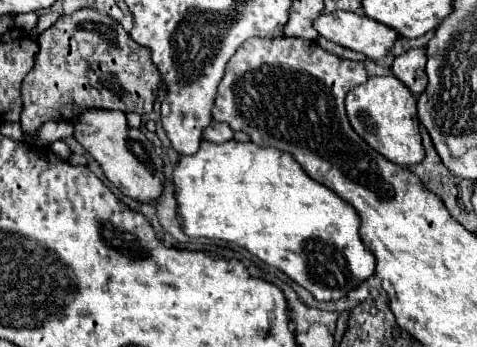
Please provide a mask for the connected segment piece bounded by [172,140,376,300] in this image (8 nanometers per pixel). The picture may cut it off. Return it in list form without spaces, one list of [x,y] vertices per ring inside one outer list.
[[[204,140],[196,154],[180,158],[172,180],[178,186],[178,220],[188,236],[220,238],[240,244],[266,264],[286,272],[318,300],[340,300],[374,274],[376,258],[358,234],[360,216],[354,206],[330,188],[314,182],[286,152],[270,146],[256,146],[254,142],[230,140],[214,144]]]

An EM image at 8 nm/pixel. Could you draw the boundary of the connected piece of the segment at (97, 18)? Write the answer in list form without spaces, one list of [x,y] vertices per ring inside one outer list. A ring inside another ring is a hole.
[[[82,8],[70,16],[60,16],[54,26],[38,36],[40,52],[36,66],[22,82],[22,130],[36,136],[36,130],[48,120],[76,120],[86,110],[122,110],[150,114],[160,74],[150,62],[150,50],[138,46],[130,34],[108,14]]]

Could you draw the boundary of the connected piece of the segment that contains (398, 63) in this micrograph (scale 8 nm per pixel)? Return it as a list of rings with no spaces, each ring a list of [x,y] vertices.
[[[424,48],[406,50],[392,64],[394,76],[400,78],[410,88],[410,92],[416,96],[422,94],[428,84],[428,76],[424,68],[426,68],[426,50]]]

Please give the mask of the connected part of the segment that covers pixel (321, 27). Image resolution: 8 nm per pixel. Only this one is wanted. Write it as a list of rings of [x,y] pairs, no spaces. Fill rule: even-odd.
[[[342,10],[322,12],[314,20],[314,28],[326,40],[362,52],[370,60],[382,60],[398,38],[390,26],[374,22],[364,14],[358,16],[356,12]]]

